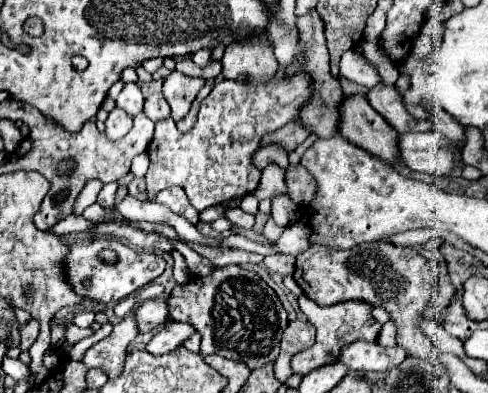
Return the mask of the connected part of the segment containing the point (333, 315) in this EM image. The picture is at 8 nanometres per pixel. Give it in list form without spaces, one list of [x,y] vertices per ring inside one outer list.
[[[300,296],[300,310],[304,312],[304,316],[316,326],[316,344],[310,350],[302,350],[292,358],[292,370],[296,374],[308,374],[320,366],[326,364],[334,364],[340,358],[340,350],[356,340],[366,340],[366,342],[376,342],[378,332],[382,328],[382,324],[378,324],[372,316],[372,306],[366,302],[358,302],[358,300],[348,300],[348,302],[338,302],[334,306],[318,306],[314,300],[310,300],[308,296]]]

